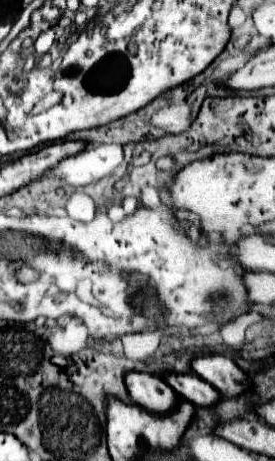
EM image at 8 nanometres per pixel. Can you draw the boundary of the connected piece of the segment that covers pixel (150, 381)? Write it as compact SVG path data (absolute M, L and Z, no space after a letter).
M128 373L126 387L132 403L138 403L148 411L158 411L158 415L162 415L162 411L170 411L170 407L180 399L166 381L148 373Z

